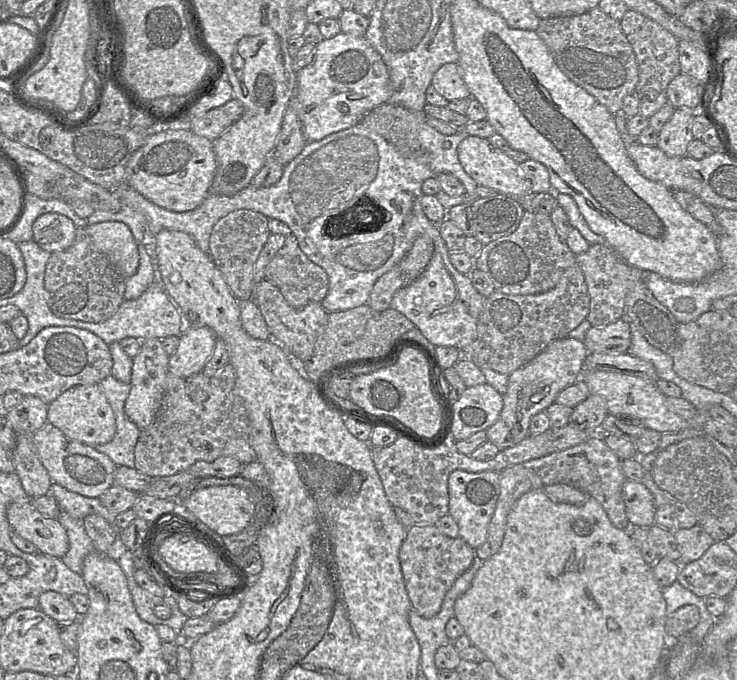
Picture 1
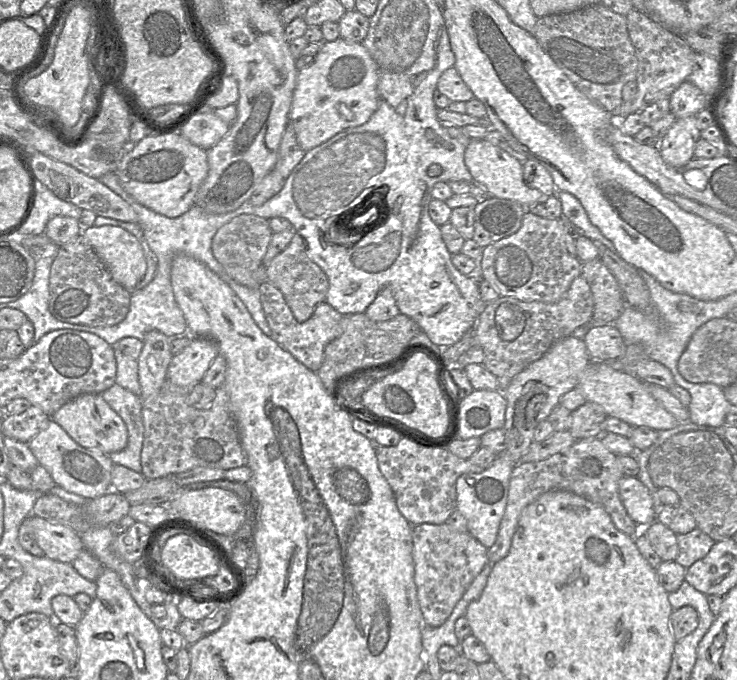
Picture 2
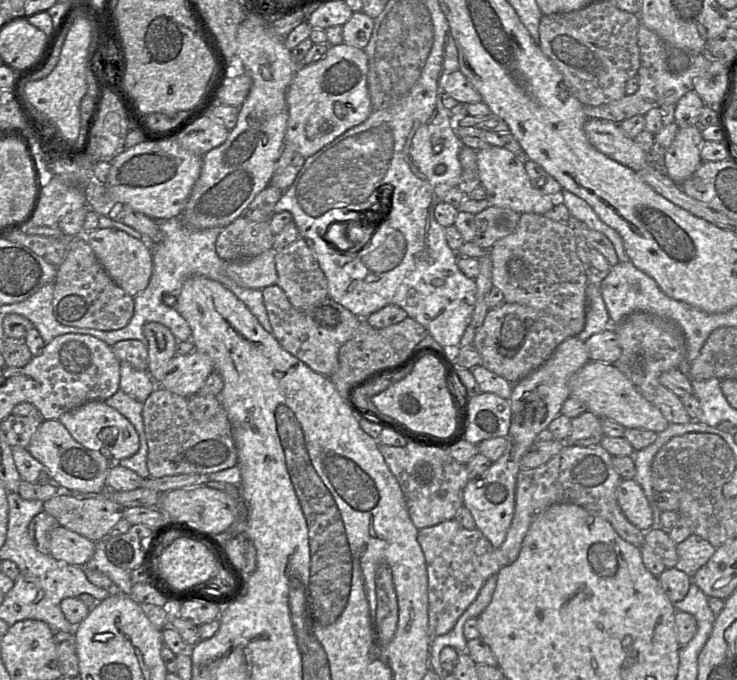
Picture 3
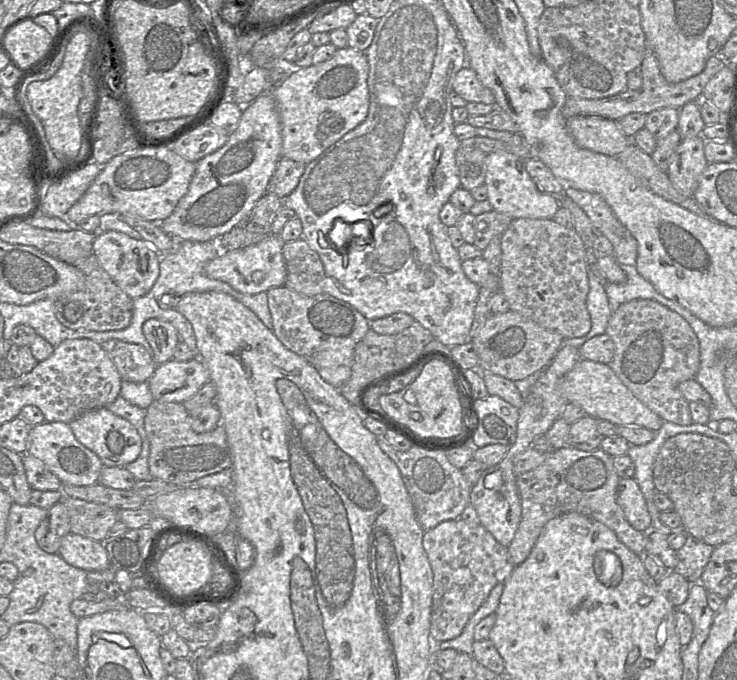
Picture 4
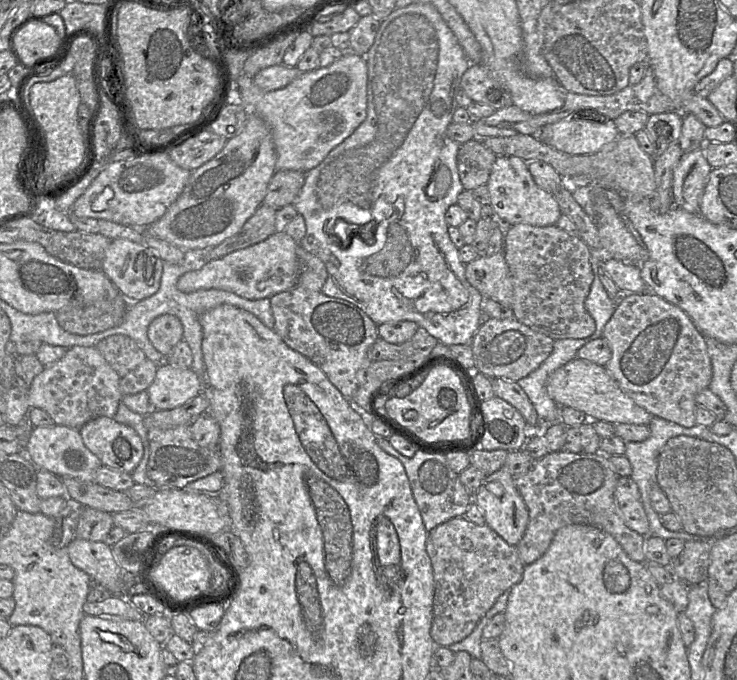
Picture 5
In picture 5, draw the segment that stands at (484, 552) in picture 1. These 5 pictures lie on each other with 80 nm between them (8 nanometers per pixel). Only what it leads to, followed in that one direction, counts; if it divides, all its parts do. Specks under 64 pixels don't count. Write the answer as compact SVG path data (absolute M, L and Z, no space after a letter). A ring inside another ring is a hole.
M563 450L549 452L535 460L525 473L516 476L514 484L529 512L527 528L516 545L524 566L537 561L547 551L560 528L573 524L590 525L607 532L631 560L645 563L646 537L626 526L616 505L614 491L618 478L607 455L601 452L578 454Z

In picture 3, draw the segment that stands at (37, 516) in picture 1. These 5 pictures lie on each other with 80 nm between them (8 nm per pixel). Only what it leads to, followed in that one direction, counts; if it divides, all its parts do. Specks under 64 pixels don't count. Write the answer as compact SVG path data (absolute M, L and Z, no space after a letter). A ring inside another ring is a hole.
M61 525L50 532L49 555L74 566L84 566L93 556L95 542Z

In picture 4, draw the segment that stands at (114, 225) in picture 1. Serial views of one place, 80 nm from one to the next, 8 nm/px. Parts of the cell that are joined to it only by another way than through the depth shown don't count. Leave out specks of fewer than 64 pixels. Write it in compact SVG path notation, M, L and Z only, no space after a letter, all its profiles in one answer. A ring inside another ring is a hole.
M117 231L98 232L93 241L93 254L104 271L131 299L148 293L159 276L159 253L143 239L135 240Z

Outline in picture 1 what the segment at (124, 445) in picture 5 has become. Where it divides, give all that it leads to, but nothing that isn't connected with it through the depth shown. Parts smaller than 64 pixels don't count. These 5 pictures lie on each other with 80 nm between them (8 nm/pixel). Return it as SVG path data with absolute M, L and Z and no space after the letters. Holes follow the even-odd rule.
M98 384L74 386L60 394L48 404L47 422L70 439L91 447L110 442L116 433L113 410Z

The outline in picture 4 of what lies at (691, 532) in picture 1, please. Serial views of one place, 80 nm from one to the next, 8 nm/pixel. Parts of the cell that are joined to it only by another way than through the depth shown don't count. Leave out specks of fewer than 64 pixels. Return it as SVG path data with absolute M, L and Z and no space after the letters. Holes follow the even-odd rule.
M687 536L684 545L676 551L677 564L673 571L690 583L699 583L714 547L692 536Z

